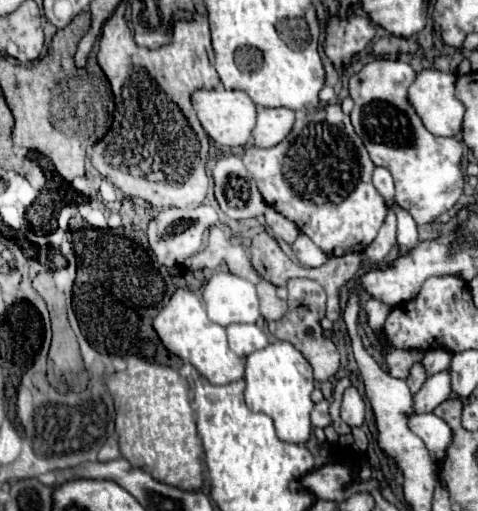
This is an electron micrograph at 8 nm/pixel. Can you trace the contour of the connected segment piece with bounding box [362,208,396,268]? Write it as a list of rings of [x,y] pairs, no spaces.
[[[388,208],[388,216],[386,216],[378,236],[362,252],[364,254],[364,264],[368,268],[376,268],[388,256],[388,252],[394,248],[394,244],[396,244],[396,214],[394,214],[394,210]]]

